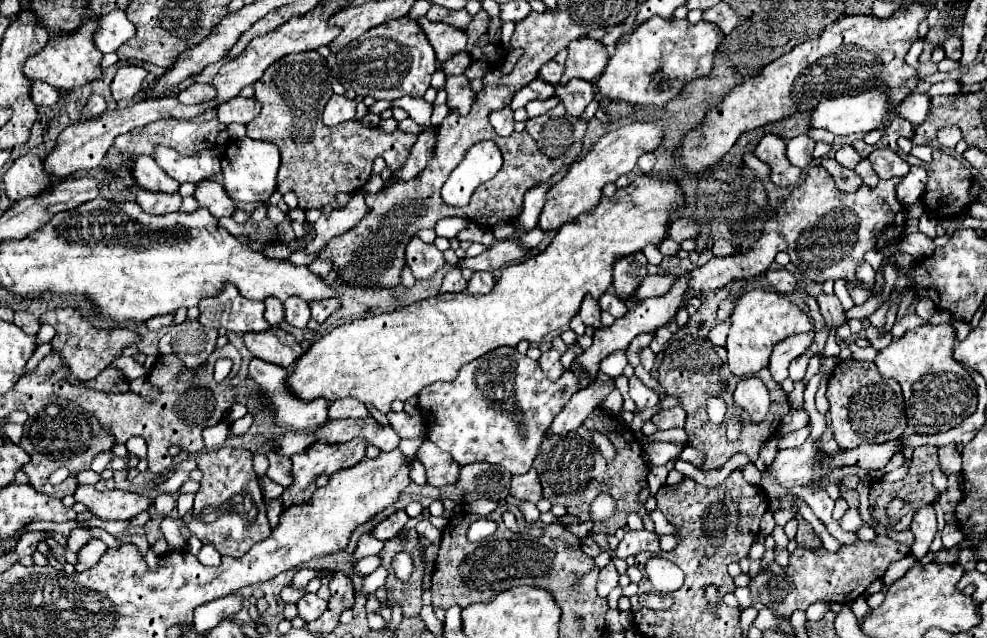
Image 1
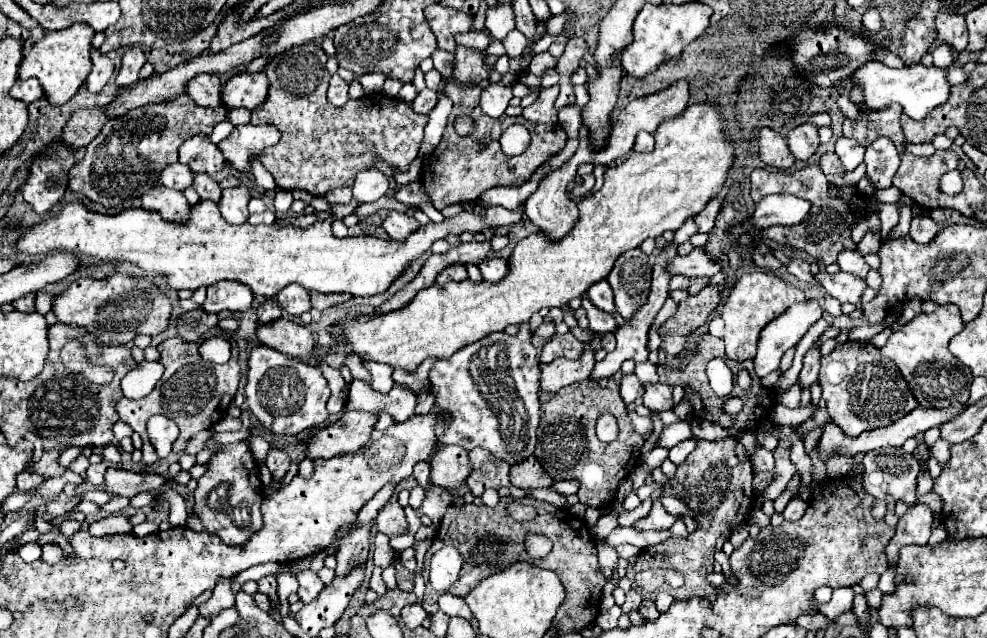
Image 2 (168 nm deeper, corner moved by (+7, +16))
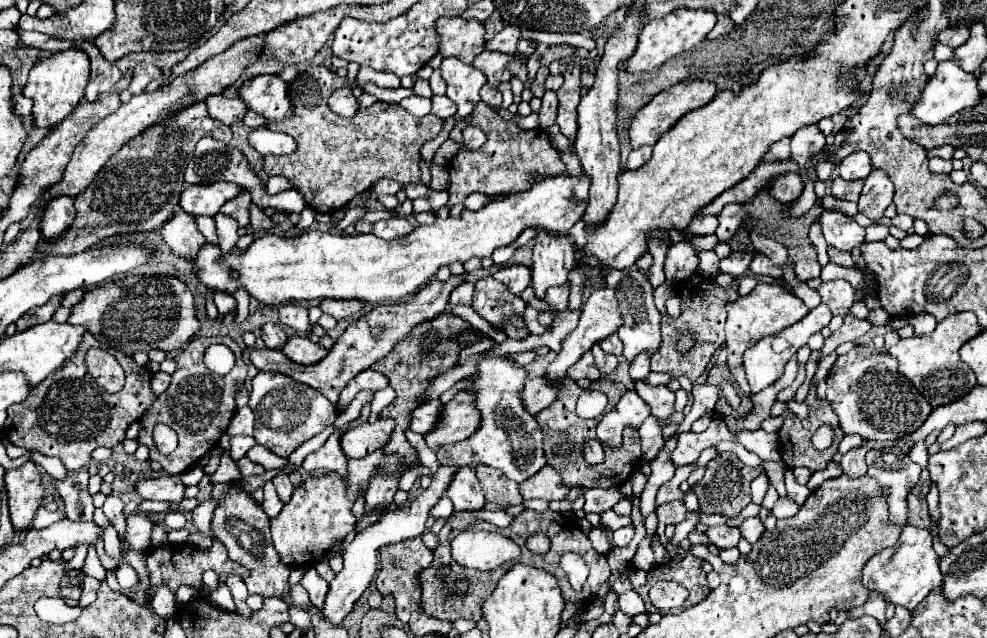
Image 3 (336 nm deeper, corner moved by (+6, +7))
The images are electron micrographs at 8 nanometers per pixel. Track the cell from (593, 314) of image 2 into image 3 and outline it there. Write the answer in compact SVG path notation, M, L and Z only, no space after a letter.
M613 333L613 337L605 337L605 341L601 341L599 345L601 345L603 351L613 353L613 355L617 355L617 357L619 357L621 351L623 351L623 345L621 345L621 339L617 337L617 333Z

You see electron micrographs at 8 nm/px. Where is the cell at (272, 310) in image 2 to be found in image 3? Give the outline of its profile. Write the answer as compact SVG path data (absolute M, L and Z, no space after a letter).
M265 323L261 327L261 339L265 341L265 345L269 349L277 349L277 347L283 347L283 343L287 341L287 333L277 323Z

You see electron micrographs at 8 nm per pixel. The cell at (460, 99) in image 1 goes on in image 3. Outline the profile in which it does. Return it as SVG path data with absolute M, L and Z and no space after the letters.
M483 51L477 55L477 61L473 61L473 67L481 69L487 77L487 85L497 87L501 81L509 81L513 75L505 69L505 65L511 61L511 55L503 55L497 51Z

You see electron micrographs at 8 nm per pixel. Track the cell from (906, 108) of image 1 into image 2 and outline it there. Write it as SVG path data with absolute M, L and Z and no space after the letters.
M868 62L860 70L854 72L854 84L860 84L864 88L864 104L872 110L886 108L888 104L898 102L904 112L912 120L924 120L930 110L936 106L944 104L950 96L950 84L946 80L946 70L938 66L924 66L924 64L914 64L906 68L888 68L882 62Z

